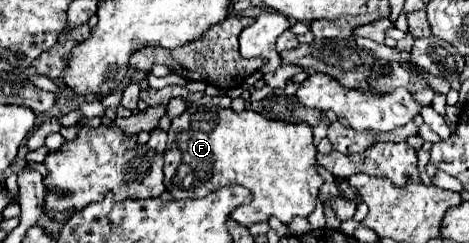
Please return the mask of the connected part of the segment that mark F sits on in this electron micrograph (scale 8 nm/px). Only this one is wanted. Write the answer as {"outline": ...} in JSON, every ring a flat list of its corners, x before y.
{"outline":[[201,105,201,107,189,107,183,115,175,117,173,123,171,123,171,129,169,129,169,141,167,141,167,151,165,151,165,187,167,187,167,193,173,197,173,199,187,199,187,197,205,197,207,193,223,187,223,185,243,185,247,187,251,193,253,193,253,201,251,205,239,206,230,215,235,221,239,221,241,225,251,225,251,223,261,223,261,221,269,221,269,217,277,217,281,223,289,225,293,221,293,217,309,217,317,205,317,195,319,195,319,189,321,185,325,183,323,177,319,175,317,171,317,149,313,145,313,131,307,123,283,123,283,121,273,121,273,119,267,119,263,117,261,113,255,113,255,111,241,111,241,113,235,113,231,107,229,109,223,109,223,107,215,107,215,105]]}

